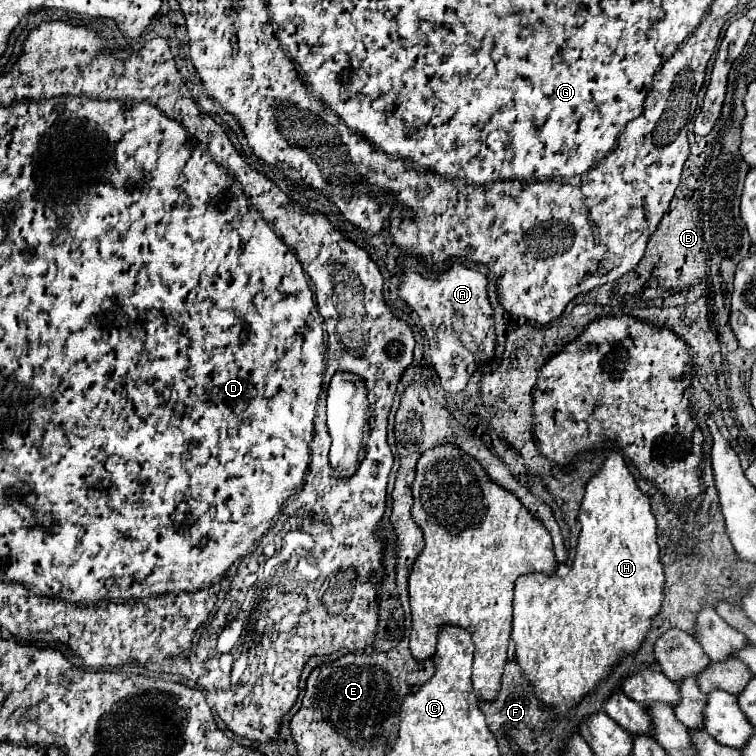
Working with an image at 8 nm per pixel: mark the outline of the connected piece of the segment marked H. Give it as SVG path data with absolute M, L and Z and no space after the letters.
M611 450L605 458L605 462L601 464L601 468L595 472L593 478L589 478L587 486L585 486L585 494L583 494L583 502L581 502L581 508L579 508L579 522L581 522L581 534L579 534L579 540L577 540L577 552L575 552L575 558L573 558L573 564L567 572L567 576L559 578L559 574L543 574L543 572L533 572L533 574L525 574L525 576L519 576L517 582L515 582L515 600L513 600L513 642L515 642L515 658L521 666L521 670L527 674L527 678L531 680L533 688L535 688L535 694L537 698L545 704L545 706L551 706L555 710L569 710L571 706L575 706L589 690L595 688L595 684L599 680L603 680L611 666L619 662L619 658L623 654L629 654L629 652L635 652L647 630L649 630L649 624L651 624L651 618L659 612L661 608L661 602L663 602L663 582L665 582L665 576L663 576L663 568L661 568L661 562L659 562L659 546L657 546L657 526L655 526L655 516L651 512L651 502L649 502L649 496L643 494L633 478L633 474L629 472L623 456L615 450Z

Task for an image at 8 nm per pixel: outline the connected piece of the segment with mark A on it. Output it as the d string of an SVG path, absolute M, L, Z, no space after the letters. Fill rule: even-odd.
M453 264L449 272L441 274L439 278L421 278L417 272L407 272L405 280L401 282L399 288L399 298L407 302L411 310L415 310L421 318L421 326L427 332L429 338L429 356L435 372L441 378L441 386L457 394L465 388L467 380L471 378L473 370L477 368L479 362L485 362L493 354L493 342L495 342L495 328L493 328L493 310L487 300L487 278L471 270L463 264ZM460 331L468 332L473 336L473 342L477 346L477 354L470 352L461 345Z

